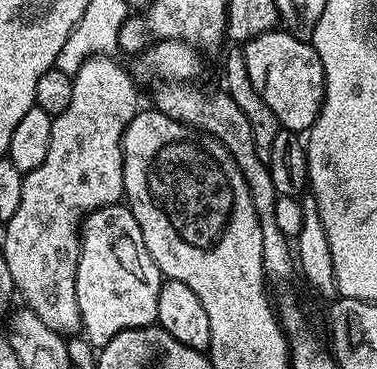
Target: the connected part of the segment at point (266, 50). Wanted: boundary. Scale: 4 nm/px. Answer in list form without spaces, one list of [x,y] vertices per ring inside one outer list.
[[[267,31],[243,44],[246,71],[254,89],[266,101],[270,113],[285,131],[306,133],[314,125],[324,100],[324,70],[311,42],[299,39],[289,31]]]

